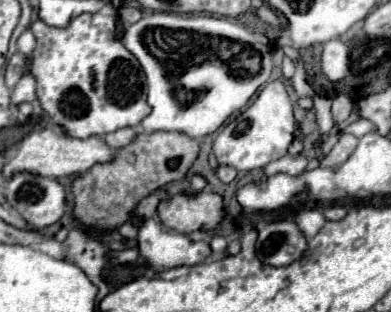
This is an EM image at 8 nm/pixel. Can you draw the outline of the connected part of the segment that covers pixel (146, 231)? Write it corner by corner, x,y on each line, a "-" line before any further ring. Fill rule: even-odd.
156,219
142,223
138,233
140,255
156,269
198,265
210,257
212,249
206,241
192,241
182,233
164,231

